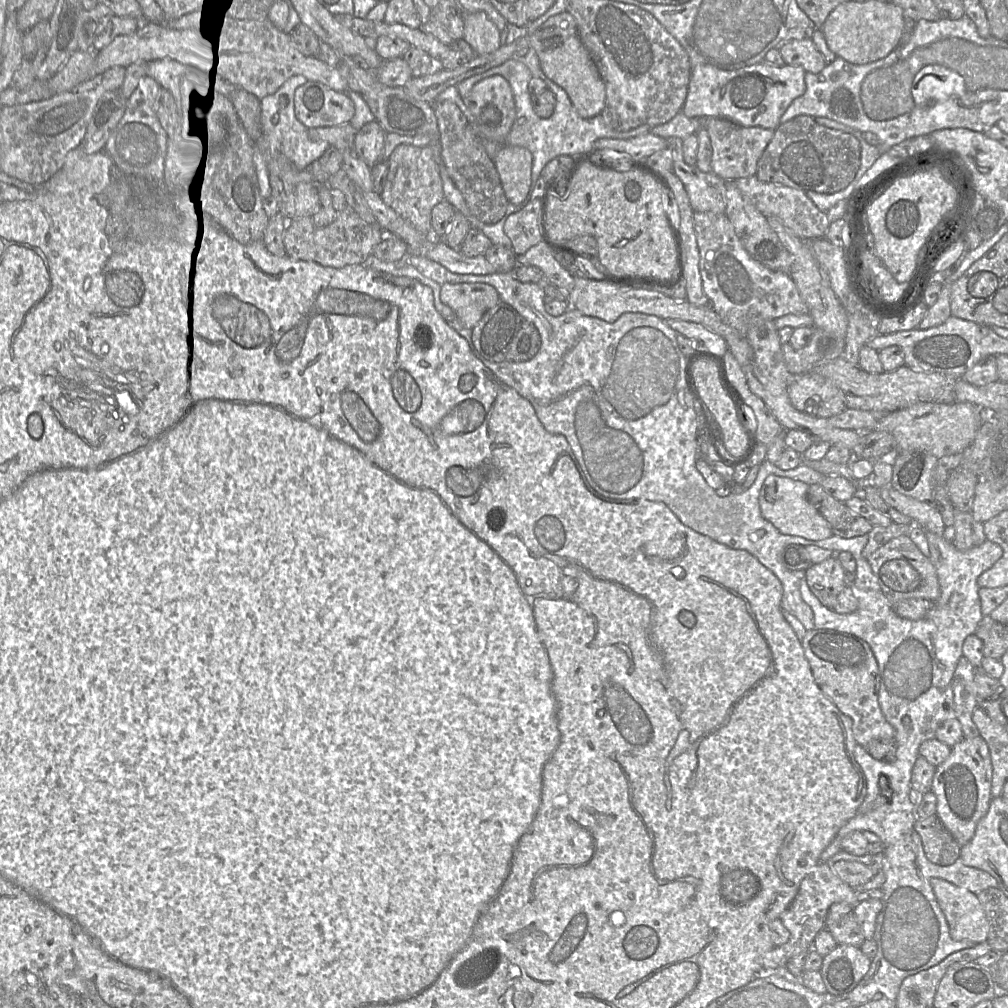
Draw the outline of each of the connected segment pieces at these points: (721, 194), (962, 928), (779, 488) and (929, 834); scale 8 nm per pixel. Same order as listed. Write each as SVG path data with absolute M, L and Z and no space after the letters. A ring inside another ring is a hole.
M670 137L667 147L672 151L673 172L684 185L693 211L722 214L726 212L726 181L713 172L702 172L687 164L683 156L683 139Z
M932 878L930 883L946 917L951 938L976 944L987 941L989 922L978 896L941 878Z
M777 475L767 476L758 498L761 514L782 534L800 536L808 540L823 540L831 537L833 532L826 519L809 501L809 486L799 480Z
M937 815L917 819L914 828L921 837L925 855L930 862L950 866L959 859L961 846Z

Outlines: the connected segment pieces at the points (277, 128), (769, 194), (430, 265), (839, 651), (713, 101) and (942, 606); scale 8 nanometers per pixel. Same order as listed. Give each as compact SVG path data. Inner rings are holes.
M294 75L287 79L279 90L269 96L261 99L261 124L263 137L262 140L254 146L254 164L258 175L259 186L262 197L265 199L272 195L272 188L269 180L269 173L265 160L265 153L282 153L284 154L298 169L307 170L315 160L320 158L324 152L330 147L326 141L311 140L308 130L296 117L294 113L294 95L296 89L308 81L302 75ZM285 95L287 97L287 106L280 109L279 97Z
M756 175L738 178L734 181L742 195L766 217L775 216L799 238L823 238L830 226L827 214L822 212L804 191L788 186L763 182Z
M409 252L403 261L412 265L426 278L431 279L440 285L446 283L481 283L480 275L456 274L450 272L441 264L412 252Z
M829 629L809 630L801 643L816 684L841 713L852 719L852 732L857 744L866 747L872 740L894 741L895 729L887 722L880 708L879 667L868 643L855 635Z
M763 61L736 70L723 70L710 64L691 70L688 94L682 111L688 118L726 118L741 126L775 130L792 101L806 91L805 69L785 64L781 67Z
M926 532L929 545L929 559L933 564L940 587L940 597L933 603L927 615L920 621L911 621L908 625L928 627L931 632L931 642L943 652L943 656L951 653L963 657L962 647L964 640L974 635L979 622L983 619L979 598L980 587L978 577L991 568L1003 555L1002 548L989 540L967 551L958 550L952 541L944 536Z

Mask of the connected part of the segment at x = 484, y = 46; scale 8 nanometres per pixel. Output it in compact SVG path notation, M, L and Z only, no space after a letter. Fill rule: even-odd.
M485 12L463 14L463 40L473 49L475 55L485 55L500 46L500 31Z

